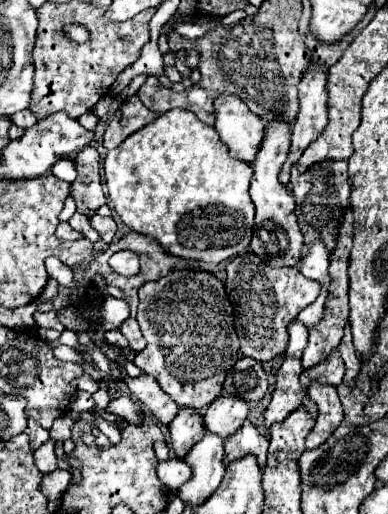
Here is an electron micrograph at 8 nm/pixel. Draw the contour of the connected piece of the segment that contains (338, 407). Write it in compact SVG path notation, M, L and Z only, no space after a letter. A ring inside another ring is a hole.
M312 380L308 394L318 404L318 420L310 430L310 434L306 436L306 448L312 450L320 442L324 442L324 438L328 438L328 434L332 434L336 426L340 426L344 412L342 412L342 402L338 398L336 386L318 384L316 380Z

